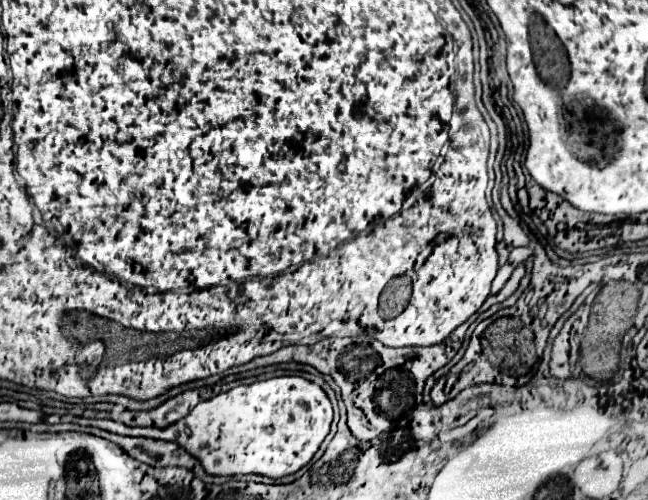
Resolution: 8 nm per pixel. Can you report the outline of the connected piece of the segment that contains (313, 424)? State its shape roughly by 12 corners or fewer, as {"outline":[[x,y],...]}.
{"outline":[[301,376],[221,392],[167,428],[71,416],[173,440],[209,474],[281,478],[329,434],[331,402]]}

